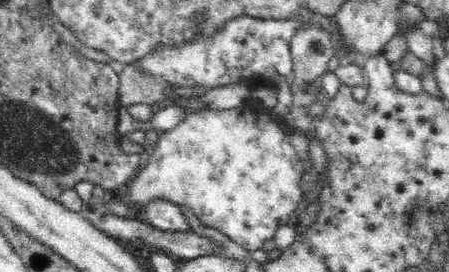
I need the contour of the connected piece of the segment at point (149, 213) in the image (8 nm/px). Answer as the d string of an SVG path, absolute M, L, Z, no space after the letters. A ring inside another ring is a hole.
M156 199L143 208L142 218L162 231L185 233L192 231L180 207L166 199Z

